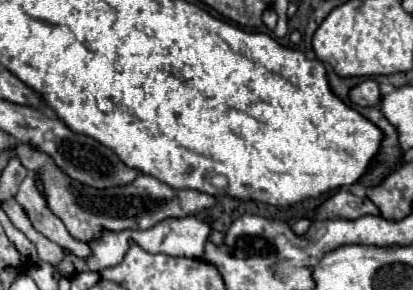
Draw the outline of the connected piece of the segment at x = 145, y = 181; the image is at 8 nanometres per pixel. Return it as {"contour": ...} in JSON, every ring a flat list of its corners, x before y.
{"contour":[[28,145,16,147,16,155,20,157,22,165,30,171,36,171,44,181,46,201,48,207,56,217,62,219,68,233,76,241,96,241,100,239,102,231,124,231,124,229,150,229,156,223,172,217,188,217,196,215,204,209,212,209,216,205,216,197,194,191,194,189,172,189,158,179,150,175,140,175,130,185,124,185,120,189,88,189,84,185,76,185,76,181,68,181,60,169,56,169,56,163,38,151,32,151]]}

